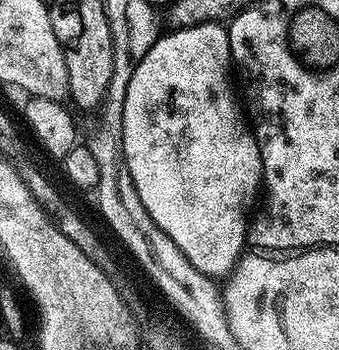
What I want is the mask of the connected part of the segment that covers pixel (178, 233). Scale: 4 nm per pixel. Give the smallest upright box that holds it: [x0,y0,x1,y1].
[122,22,264,278]

